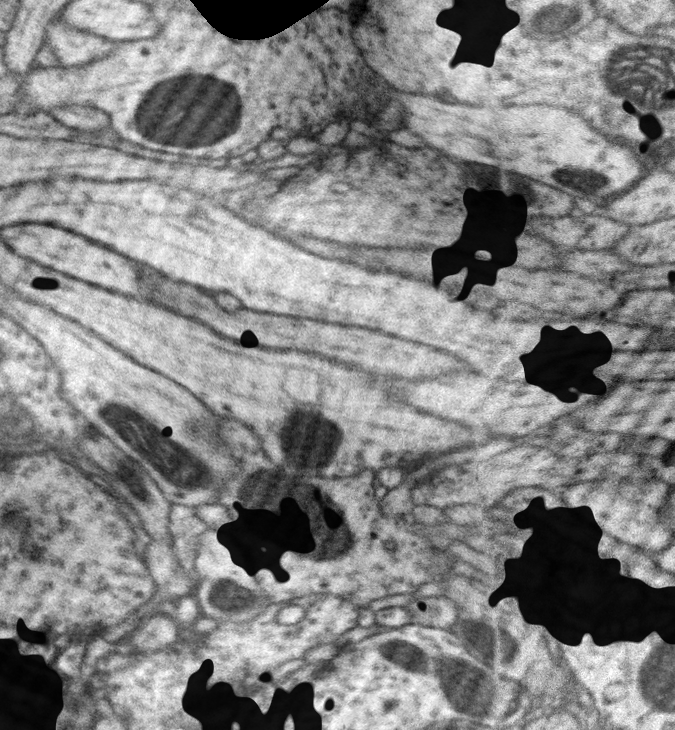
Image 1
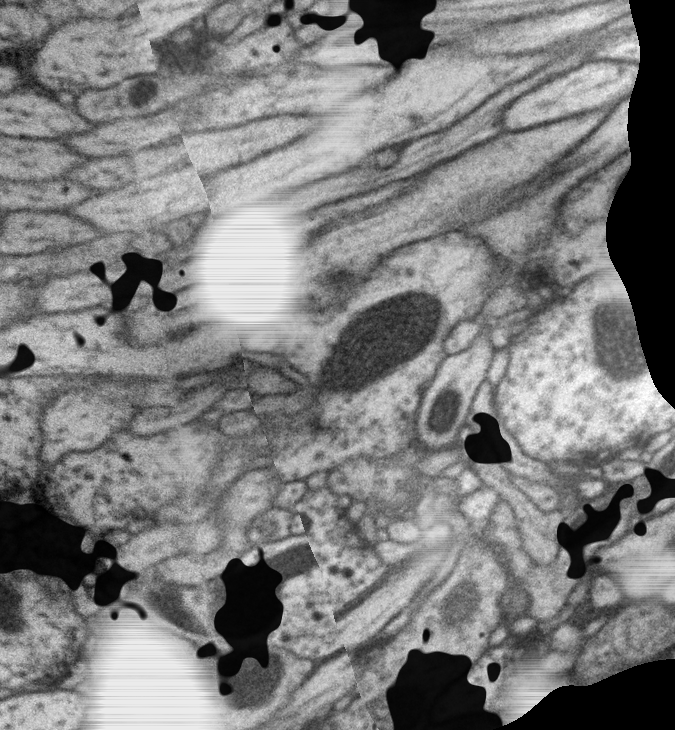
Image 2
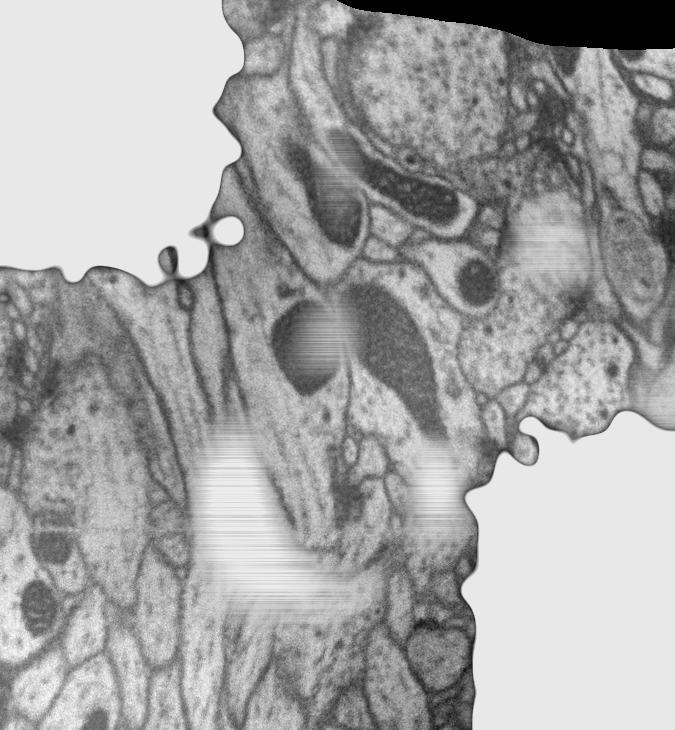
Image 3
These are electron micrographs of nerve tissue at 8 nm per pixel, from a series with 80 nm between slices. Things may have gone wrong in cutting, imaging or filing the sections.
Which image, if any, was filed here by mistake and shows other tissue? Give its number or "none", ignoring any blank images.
none

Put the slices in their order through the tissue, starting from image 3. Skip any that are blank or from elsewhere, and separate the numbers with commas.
3, 1, 2

